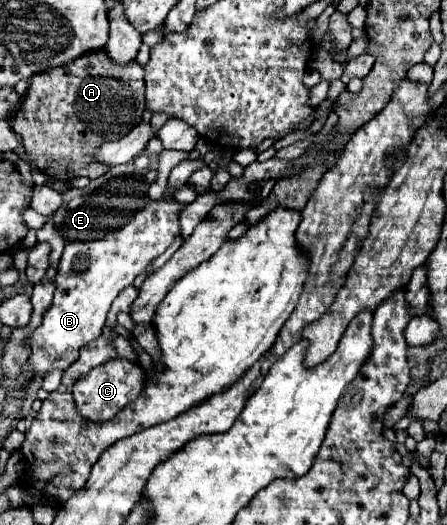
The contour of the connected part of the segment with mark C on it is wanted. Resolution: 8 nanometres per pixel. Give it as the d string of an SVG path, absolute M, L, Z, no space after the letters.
M110 359L104 365L94 367L90 373L82 375L82 379L78 379L74 383L72 389L72 397L74 397L74 405L76 411L90 421L106 421L112 419L122 407L126 407L130 401L138 399L138 395L144 391L144 383L146 383L146 373L140 365L128 361L128 359Z

